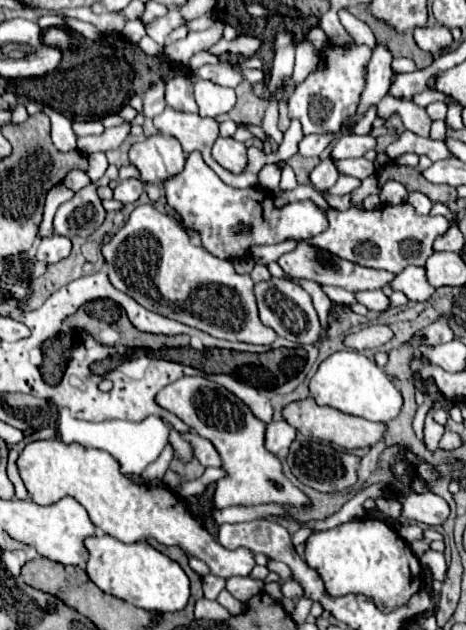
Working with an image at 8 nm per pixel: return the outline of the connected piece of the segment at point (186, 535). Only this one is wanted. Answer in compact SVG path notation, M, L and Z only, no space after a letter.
M39 439L25 445L17 457L19 475L29 491L29 497L37 505L53 505L63 497L75 497L85 509L91 523L125 543L133 543L145 537L153 537L163 545L181 547L187 555L197 557L207 563L213 575L229 579L235 575L247 577L255 567L253 553L247 549L227 551L223 549L199 519L187 513L185 499L171 493L165 485L145 485L131 483L121 471L119 463L105 451L85 449L77 443L65 445L59 439Z

